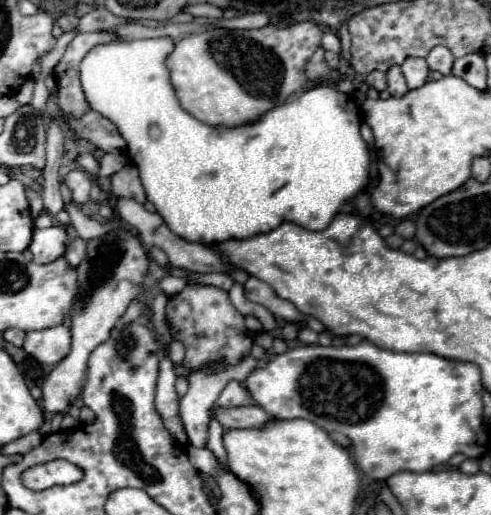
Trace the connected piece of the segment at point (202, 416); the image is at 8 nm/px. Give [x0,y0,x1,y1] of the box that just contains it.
[179,357,257,447]

